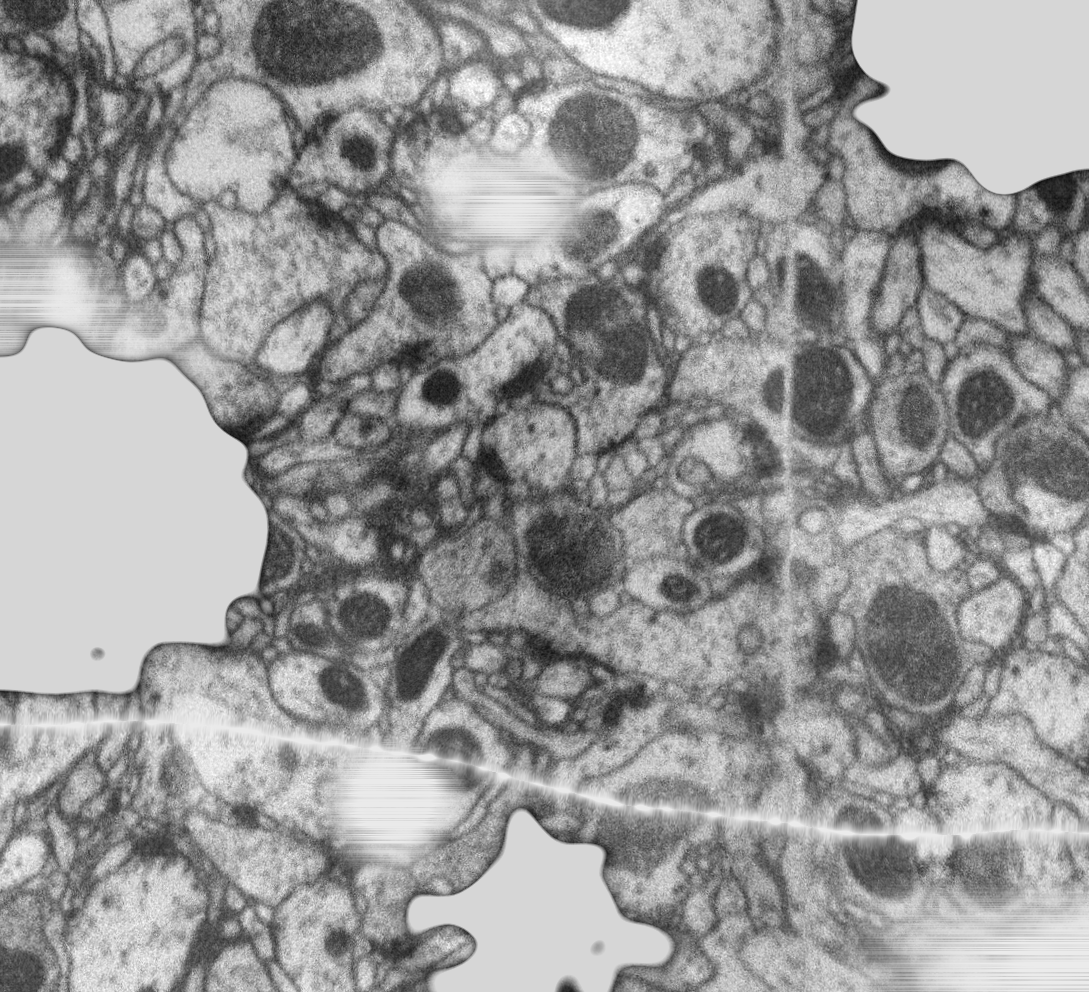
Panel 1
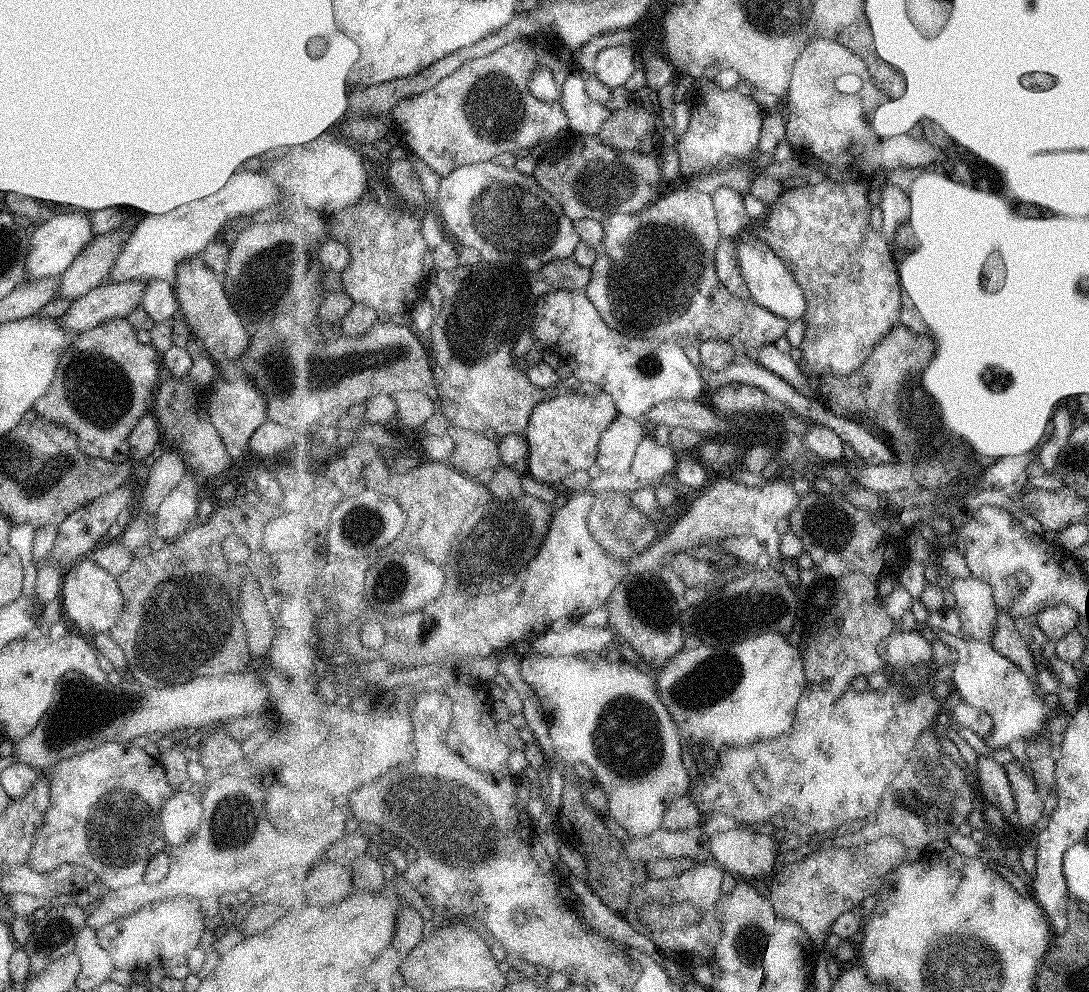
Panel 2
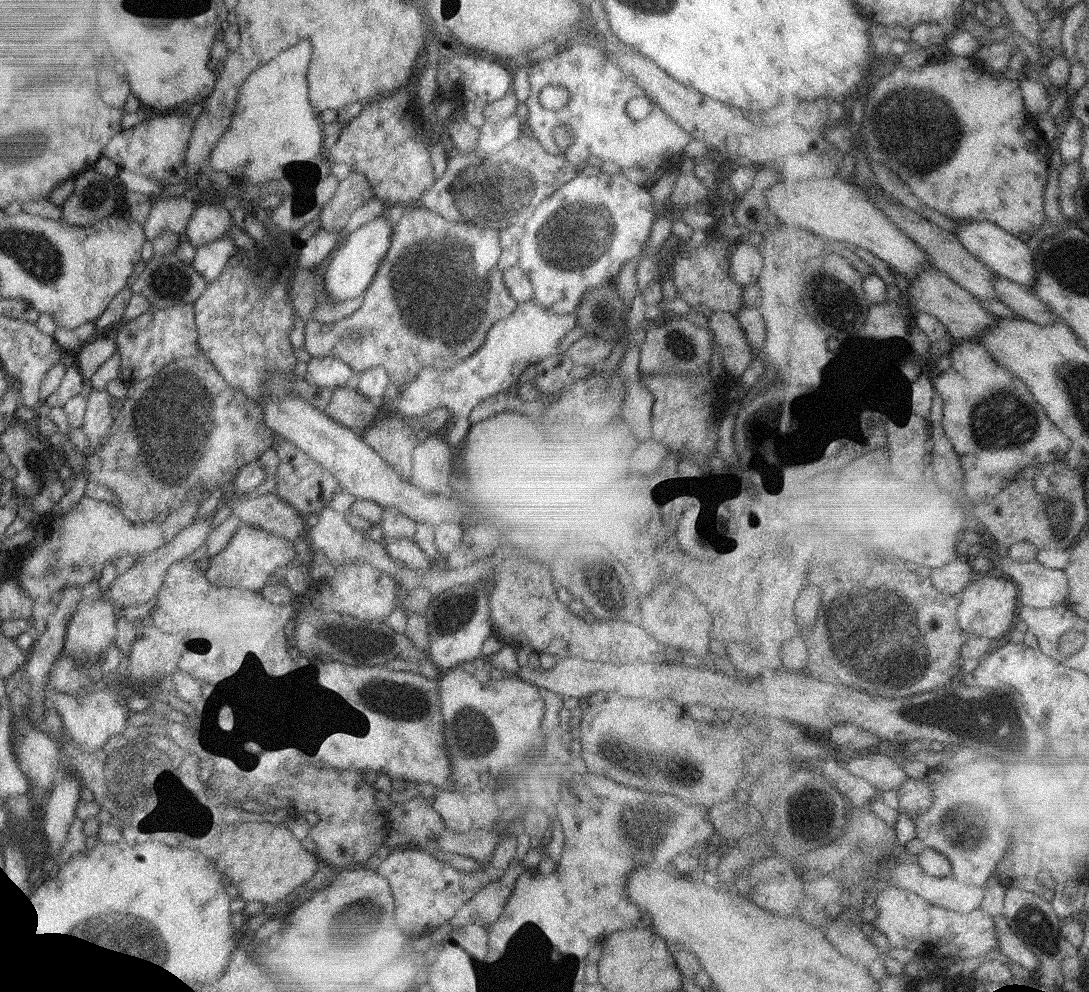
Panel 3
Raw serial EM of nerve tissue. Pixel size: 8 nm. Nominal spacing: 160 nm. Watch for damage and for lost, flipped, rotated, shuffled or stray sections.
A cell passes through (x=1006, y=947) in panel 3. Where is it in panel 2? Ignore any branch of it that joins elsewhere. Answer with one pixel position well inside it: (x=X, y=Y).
(x=57, y=976)

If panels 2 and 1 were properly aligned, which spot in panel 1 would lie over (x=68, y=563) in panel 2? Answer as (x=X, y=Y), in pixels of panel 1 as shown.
(x=1017, y=577)

